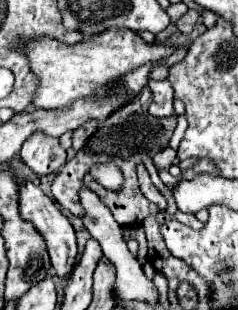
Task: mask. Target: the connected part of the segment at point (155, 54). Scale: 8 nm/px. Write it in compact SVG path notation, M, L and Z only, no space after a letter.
M108 28L100 34L90 34L88 38L72 46L50 36L40 36L26 42L22 48L32 72L40 80L32 96L34 108L60 108L68 106L76 98L82 98L84 94L102 94L104 88L112 84L120 74L126 74L128 70L134 70L136 66L142 66L146 62L158 62L174 50L164 44L152 46L132 30L124 28Z

